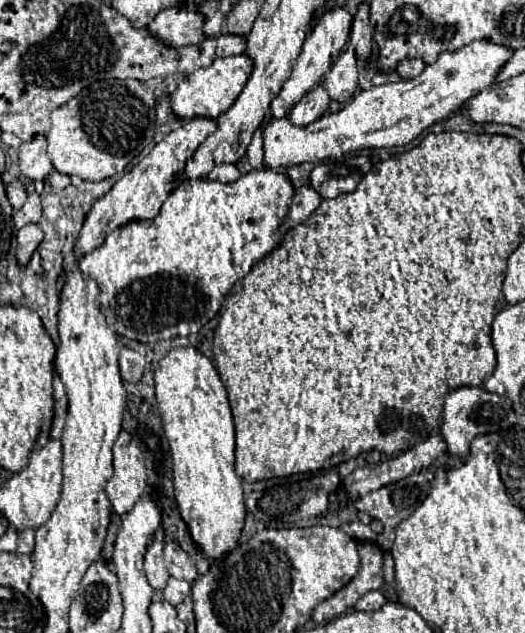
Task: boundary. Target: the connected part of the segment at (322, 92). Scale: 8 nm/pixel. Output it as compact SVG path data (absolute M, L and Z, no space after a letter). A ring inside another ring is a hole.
M316 84L316 88L312 88L312 92L308 92L290 112L290 120L298 126L310 124L312 120L320 118L322 114L328 112L330 106L330 96L326 92L326 88L322 84Z

